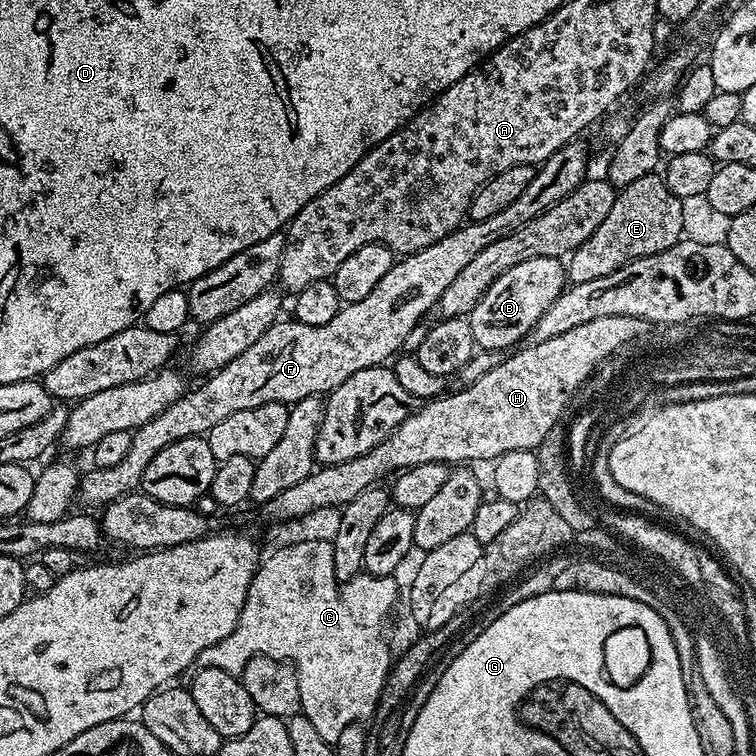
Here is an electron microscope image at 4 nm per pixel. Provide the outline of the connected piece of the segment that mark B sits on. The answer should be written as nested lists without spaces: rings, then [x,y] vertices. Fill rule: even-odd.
[[[530,258],[530,262],[518,262],[518,266],[510,266],[506,274],[502,274],[488,287],[486,294],[474,306],[474,310],[467,317],[466,323],[472,327],[472,336],[477,340],[481,349],[498,352],[512,350],[523,341],[524,335],[554,306],[554,302],[566,287],[566,268],[557,258]]]

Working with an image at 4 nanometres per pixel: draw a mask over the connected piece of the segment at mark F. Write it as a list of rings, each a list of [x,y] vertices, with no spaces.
[[[580,142],[562,146],[537,167],[534,182],[530,182],[530,186],[526,186],[524,193],[510,206],[506,206],[506,210],[494,214],[494,218],[465,223],[463,226],[455,228],[450,234],[446,234],[446,238],[426,246],[421,252],[410,252],[403,258],[397,259],[390,271],[383,276],[382,282],[378,282],[378,286],[374,286],[374,290],[370,290],[370,294],[366,294],[366,298],[362,298],[362,302],[344,304],[340,312],[334,314],[334,318],[330,318],[330,322],[326,322],[326,326],[310,326],[295,318],[289,318],[289,320],[284,318],[274,326],[270,326],[270,330],[266,330],[266,334],[262,334],[262,338],[258,338],[258,342],[254,342],[254,346],[250,346],[250,350],[238,354],[238,358],[234,358],[234,362],[227,364],[221,372],[212,373],[211,376],[200,382],[193,392],[192,389],[185,391],[184,395],[179,396],[166,410],[162,410],[162,414],[158,414],[150,422],[135,429],[130,436],[132,441],[129,442],[128,449],[125,450],[121,460],[116,460],[113,464],[106,465],[105,468],[92,468],[88,473],[85,471],[80,478],[79,503],[81,500],[82,503],[100,510],[113,504],[118,498],[137,491],[142,482],[142,474],[146,474],[146,466],[150,466],[150,461],[157,456],[158,450],[162,450],[166,446],[170,446],[170,442],[178,442],[182,438],[207,437],[208,432],[214,430],[214,426],[218,426],[218,422],[230,418],[230,414],[238,414],[238,410],[250,410],[254,406],[262,406],[270,402],[291,406],[304,398],[319,397],[321,394],[333,392],[338,386],[342,386],[342,382],[346,382],[346,378],[350,378],[350,374],[358,374],[358,370],[374,368],[391,361],[403,349],[406,334],[410,334],[410,330],[414,330],[414,326],[422,323],[425,319],[423,316],[428,311],[431,313],[435,309],[438,298],[442,298],[442,290],[446,290],[446,286],[450,286],[450,282],[454,282],[454,278],[458,278],[458,274],[462,274],[462,270],[466,270],[466,266],[470,262],[470,258],[474,258],[474,254],[486,250],[486,246],[490,246],[490,242],[498,242],[498,238],[506,238],[506,234],[518,230],[518,226],[526,226],[526,222],[534,222],[534,218],[538,218],[538,214],[542,214],[558,202],[562,202],[562,198],[566,198],[577,186],[584,183],[589,175],[587,172],[588,152],[580,145]]]

